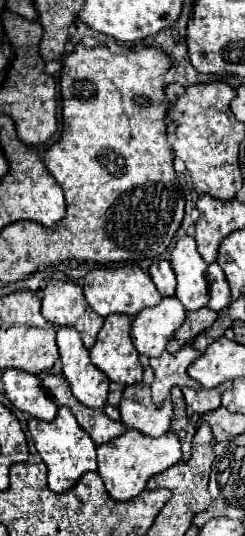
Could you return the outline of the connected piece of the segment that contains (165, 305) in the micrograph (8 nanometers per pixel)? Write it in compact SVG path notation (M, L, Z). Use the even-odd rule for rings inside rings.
M164 297L156 307L144 309L134 317L132 341L138 353L158 357L176 329L182 327L186 311L176 297Z

